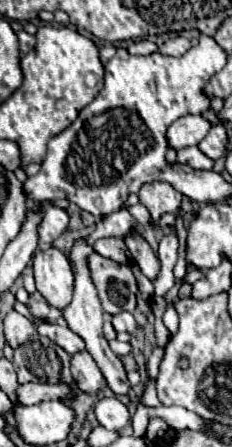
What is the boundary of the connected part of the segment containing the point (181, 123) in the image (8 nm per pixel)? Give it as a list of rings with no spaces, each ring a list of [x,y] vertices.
[[[202,115],[180,117],[168,127],[170,147],[182,149],[188,145],[198,145],[206,137],[208,129],[210,129],[210,121]]]

